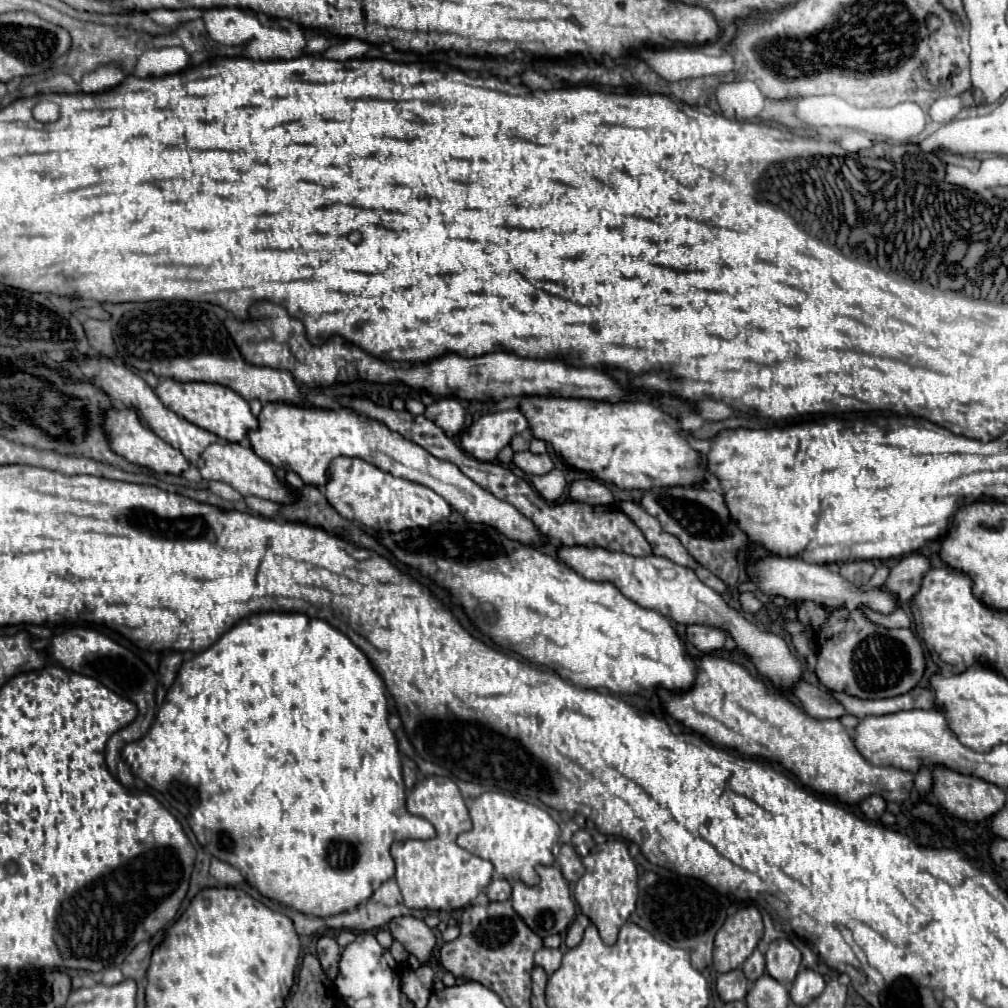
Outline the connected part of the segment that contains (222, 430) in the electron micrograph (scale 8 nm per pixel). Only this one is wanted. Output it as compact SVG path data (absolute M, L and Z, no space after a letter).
M160 379L158 387L156 387L156 395L178 417L182 417L182 419L186 419L186 421L230 441L230 443L240 443L250 431L258 429L258 419L252 415L248 401L242 399L232 389L222 387L222 385L178 383L174 379Z

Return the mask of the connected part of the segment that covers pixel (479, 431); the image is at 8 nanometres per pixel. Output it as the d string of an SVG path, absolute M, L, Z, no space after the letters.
M520 409L496 411L474 421L460 435L460 447L478 461L494 461L498 451L510 439L528 429L528 421Z

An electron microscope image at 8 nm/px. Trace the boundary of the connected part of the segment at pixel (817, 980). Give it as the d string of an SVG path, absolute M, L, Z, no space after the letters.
M800 969L800 973L796 975L796 979L792 983L790 999L798 1007L804 1007L806 1003L814 1001L822 991L824 991L824 979L822 979L822 975L816 973L816 971L812 971L812 969Z

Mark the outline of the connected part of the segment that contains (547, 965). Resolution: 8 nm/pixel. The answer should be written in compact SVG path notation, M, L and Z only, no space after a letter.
M542 947L536 957L534 957L536 965L540 965L548 975L552 975L560 963L562 963L562 953L558 949L550 949L550 947Z

